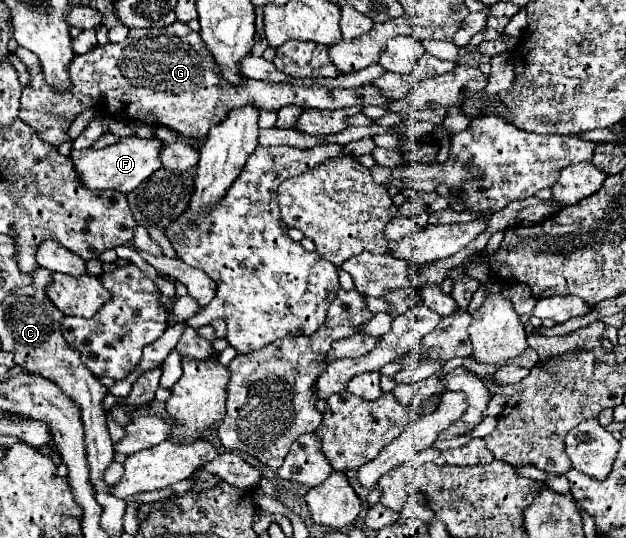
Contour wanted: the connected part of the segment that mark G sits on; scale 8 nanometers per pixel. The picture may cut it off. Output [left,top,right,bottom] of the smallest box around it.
[17,21,389,147]

